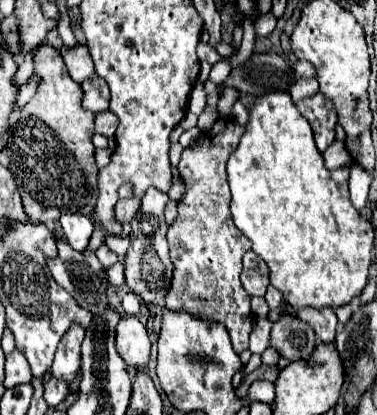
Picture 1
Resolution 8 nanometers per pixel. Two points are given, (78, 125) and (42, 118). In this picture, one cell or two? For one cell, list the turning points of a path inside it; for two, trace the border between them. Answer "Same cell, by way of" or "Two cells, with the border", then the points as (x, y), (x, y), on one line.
Same cell, by way of (60, 125)

